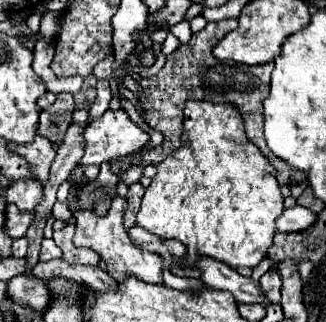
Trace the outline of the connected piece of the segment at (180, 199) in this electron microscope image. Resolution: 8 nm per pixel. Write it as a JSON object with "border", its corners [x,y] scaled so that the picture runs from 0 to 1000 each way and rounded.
{"border":[[[574,311],[567,391],[555,460],[531,466],[482,509],[482,540],[439,602],[420,696],[494,739],[537,739],[574,764],[574,807],[592,814],[610,789],[647,795],[709,832],[788,826],[837,758],[844,677],[874,652],[844,522],[801,478],[801,466],[758,429],[745,366],[727,329],[653,323],[635,311]]]}

